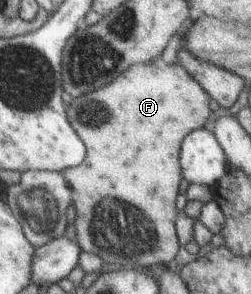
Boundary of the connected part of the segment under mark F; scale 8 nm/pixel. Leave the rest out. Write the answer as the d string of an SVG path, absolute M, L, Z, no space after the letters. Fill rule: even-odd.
M158 60L131 65L117 75L113 83L73 98L66 108L69 123L85 144L87 157L81 165L63 171L72 189L77 243L83 252L99 255L108 270L122 268L149 272L153 265L175 266L181 245L175 229L179 215L175 199L183 179L180 147L186 135L204 128L211 111L210 100L201 84L187 73L183 65ZM113 115L119 117L115 133L107 127L107 123L113 121Z

